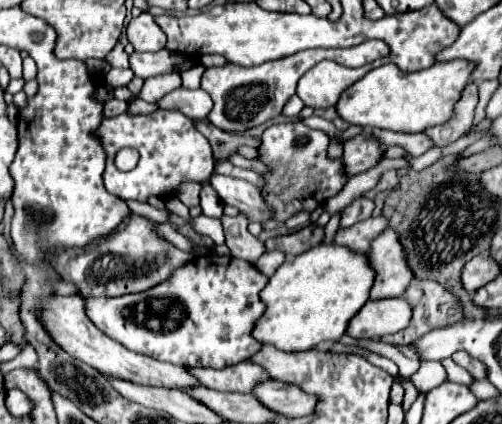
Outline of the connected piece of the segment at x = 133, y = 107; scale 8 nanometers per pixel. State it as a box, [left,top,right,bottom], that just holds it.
[127,98,157,114]

